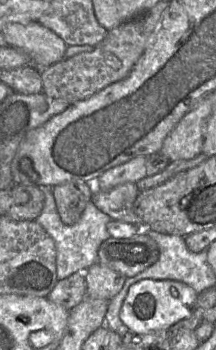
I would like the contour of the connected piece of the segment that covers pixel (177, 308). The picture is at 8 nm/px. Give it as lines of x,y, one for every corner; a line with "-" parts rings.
143,279
133,284
124,300
120,318
130,331
140,334
168,330
195,314
198,293
186,283
175,280

